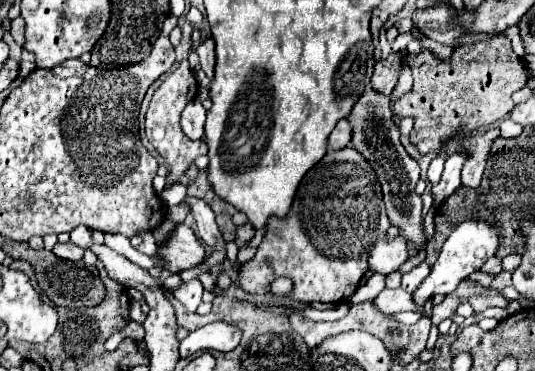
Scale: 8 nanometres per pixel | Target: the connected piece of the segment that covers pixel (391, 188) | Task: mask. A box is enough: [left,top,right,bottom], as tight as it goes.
[348,88,424,250]

